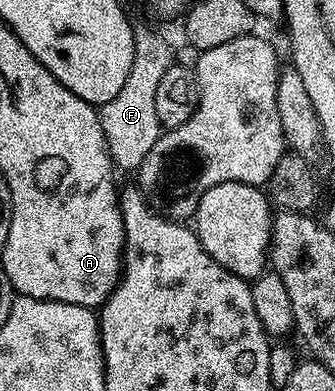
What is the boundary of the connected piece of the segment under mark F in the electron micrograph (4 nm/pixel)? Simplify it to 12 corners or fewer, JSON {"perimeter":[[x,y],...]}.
{"perimeter":[[138,22],[134,61],[99,113],[113,165],[134,172],[164,127],[158,85],[176,56]]}

